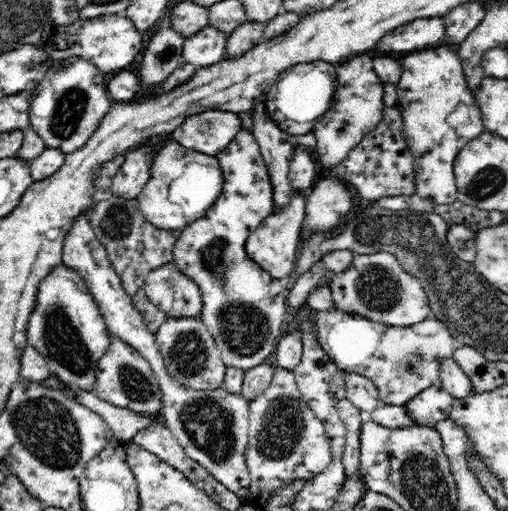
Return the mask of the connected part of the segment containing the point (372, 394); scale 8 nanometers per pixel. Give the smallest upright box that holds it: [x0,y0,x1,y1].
[344,372,383,412]

